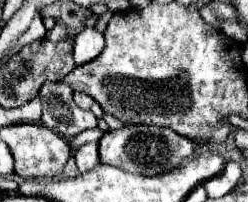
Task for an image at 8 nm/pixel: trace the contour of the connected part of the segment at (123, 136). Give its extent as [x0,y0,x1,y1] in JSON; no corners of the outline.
[100,126,194,176]

